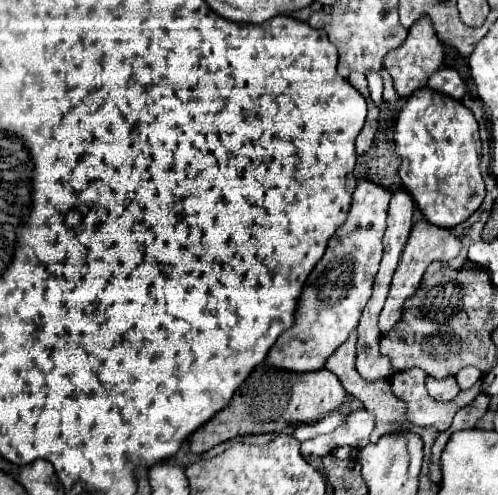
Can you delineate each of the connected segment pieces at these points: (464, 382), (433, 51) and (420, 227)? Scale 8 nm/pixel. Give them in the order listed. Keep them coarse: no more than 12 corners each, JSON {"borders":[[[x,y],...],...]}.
{"borders":[[[466,366],[456,374],[460,390],[480,380],[478,368]],[[422,18],[382,60],[402,98],[426,86],[444,48]],[[426,218],[408,244],[380,312],[380,332],[402,320],[430,262],[458,256],[460,238]]]}

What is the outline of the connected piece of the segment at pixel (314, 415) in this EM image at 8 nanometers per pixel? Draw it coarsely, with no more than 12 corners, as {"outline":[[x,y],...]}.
{"outline":[[258,364],[188,442],[202,454],[246,434],[312,424],[346,400],[326,368]]}

